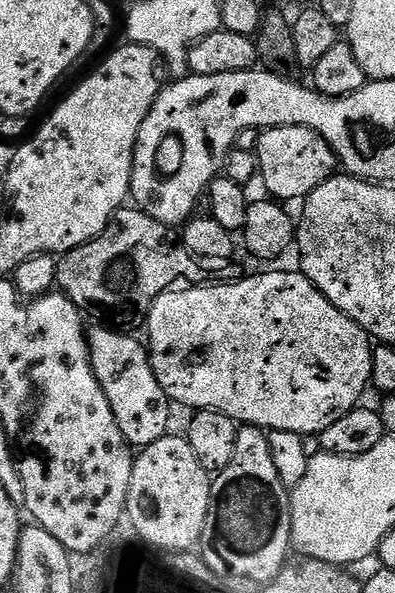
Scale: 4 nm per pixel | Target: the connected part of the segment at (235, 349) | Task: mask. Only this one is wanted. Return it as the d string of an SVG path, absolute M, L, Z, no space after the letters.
M301 270L294 272L262 272L259 276L243 275L235 279L234 284L213 284L205 286L179 286L171 291L160 294L150 303L150 310L146 314L144 329L144 344L148 349L150 370L154 373L156 382L168 394L168 398L175 405L183 404L189 410L209 410L212 412L223 412L230 416L239 425L251 428L261 428L267 433L288 430L301 436L318 436L332 422L340 422L344 414L348 414L353 408L359 407L362 395L366 388L371 387L372 358L374 348L371 337L352 318L348 318L324 294L306 277Z

